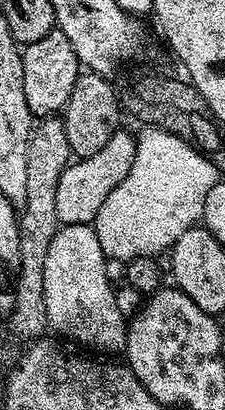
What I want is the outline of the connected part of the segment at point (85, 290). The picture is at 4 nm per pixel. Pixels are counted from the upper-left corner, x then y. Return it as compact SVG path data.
M90 224L60 226L43 263L45 318L51 329L83 345L119 355L126 347L128 320L117 307L106 264L105 252Z

